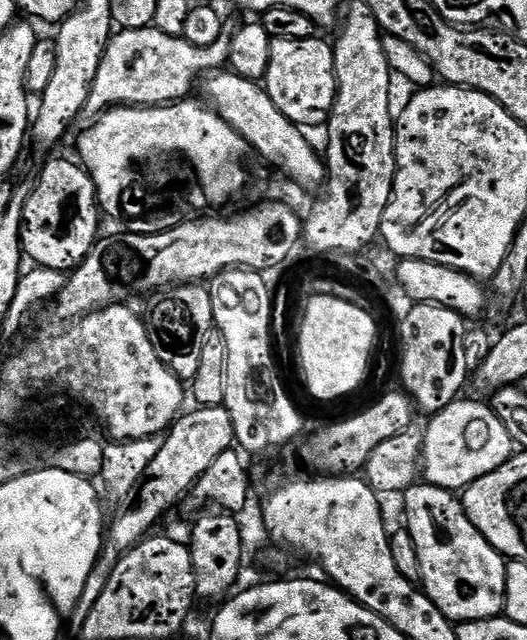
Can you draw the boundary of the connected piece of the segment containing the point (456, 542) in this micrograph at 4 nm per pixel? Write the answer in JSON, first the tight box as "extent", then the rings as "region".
{"extent":[404,482,507,622],"region":[[[416,482],[404,493],[406,499],[405,531],[412,534],[412,542],[416,542],[416,554],[420,554],[420,581],[426,596],[452,622],[463,620],[491,620],[493,616],[501,616],[506,611],[506,565],[507,557],[497,552],[476,530],[476,526],[468,518],[461,499],[451,489],[441,488],[435,484]]]}

